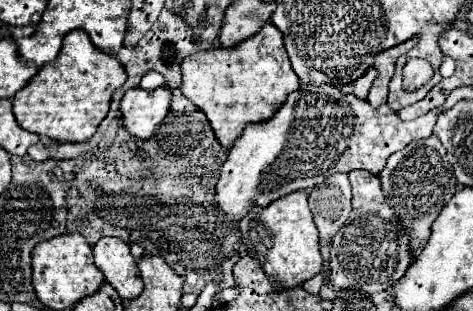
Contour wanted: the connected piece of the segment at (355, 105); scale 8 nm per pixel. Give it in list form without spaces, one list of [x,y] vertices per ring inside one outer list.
[[[331,84],[301,86],[287,96],[271,120],[249,124],[235,140],[221,166],[215,202],[229,216],[229,222],[237,224],[253,204],[267,206],[285,194],[313,188],[331,174],[355,168],[377,174],[393,152],[415,138],[429,138],[435,118],[437,110],[431,110],[405,122],[387,104],[371,108],[367,100],[343,94]]]

